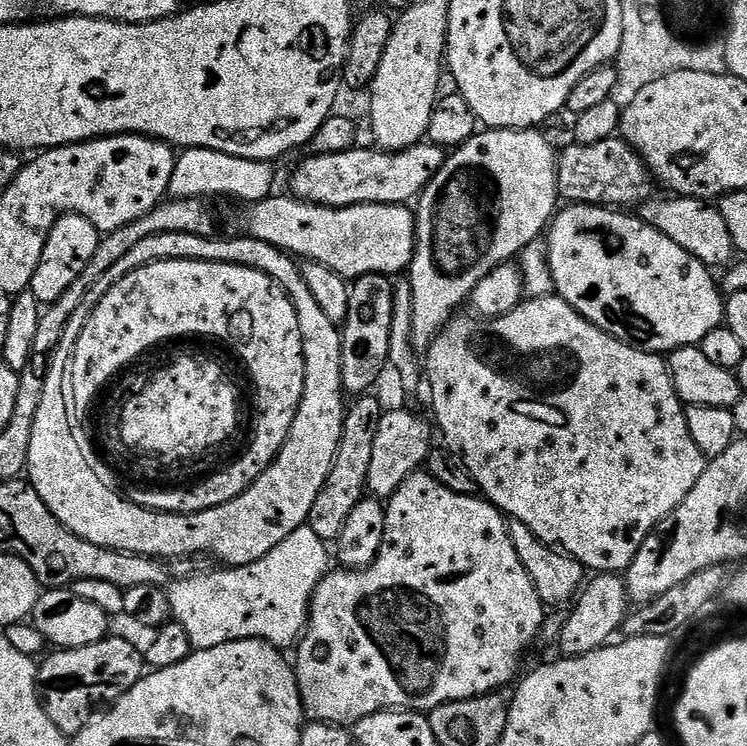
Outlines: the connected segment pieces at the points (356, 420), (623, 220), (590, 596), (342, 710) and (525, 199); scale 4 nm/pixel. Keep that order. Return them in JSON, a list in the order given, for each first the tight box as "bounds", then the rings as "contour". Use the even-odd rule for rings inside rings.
[{"bounds":[307,394,382,542],"contour":[[[364,394],[347,405],[344,414],[344,429],[340,445],[336,451],[336,461],[314,501],[310,506],[307,528],[314,530],[318,538],[325,542],[335,542],[338,534],[342,534],[342,526],[346,526],[346,517],[363,500],[368,486],[370,474],[370,457],[374,454],[374,434],[378,434],[378,422],[382,415],[382,407],[372,394]]]},{"bounds":[546,203,726,354],"contour":[[[569,203],[564,207],[561,207],[555,213],[554,219],[546,232],[548,269],[554,278],[555,295],[561,296],[573,310],[585,316],[594,326],[598,326],[604,332],[609,332],[610,335],[618,338],[623,344],[630,344],[634,348],[641,348],[644,352],[667,354],[674,351],[675,348],[698,346],[702,342],[702,338],[706,338],[706,334],[710,334],[710,330],[719,328],[725,323],[726,300],[718,287],[717,277],[713,275],[707,264],[704,264],[698,258],[694,258],[686,250],[682,250],[682,246],[678,246],[678,242],[674,242],[670,238],[666,238],[666,234],[654,230],[654,226],[644,223],[639,215],[632,214],[632,216],[627,216],[624,213],[627,211],[624,210],[613,210],[611,207],[597,206],[595,204]]]},{"bounds":[558,574,630,657],"contour":[[[616,574],[593,575],[583,585],[571,608],[572,613],[568,617],[566,615],[563,617],[560,626],[558,643],[564,651],[561,653],[565,657],[590,654],[596,648],[603,648],[615,637],[612,636],[615,632],[619,633],[623,629],[624,620],[630,611],[627,583]]]},{"bounds":[294,470,546,726],"contour":[[[417,470],[405,478],[400,489],[387,501],[386,507],[386,534],[382,538],[382,546],[375,562],[370,567],[359,570],[329,571],[322,578],[322,582],[318,582],[312,595],[312,604],[308,608],[308,626],[294,648],[294,671],[300,702],[304,705],[304,715],[309,721],[354,726],[370,714],[389,710],[427,714],[449,702],[499,693],[504,690],[500,688],[506,687],[508,683],[511,685],[517,679],[520,655],[531,646],[536,635],[541,635],[546,619],[546,605],[538,598],[538,590],[534,590],[534,582],[530,582],[526,566],[518,562],[518,550],[514,550],[514,542],[510,542],[508,533],[509,521],[499,508],[495,508],[479,495],[463,496],[442,486],[424,470]]]},{"bounds":[410,128,558,350],"contour":[[[490,128],[477,131],[476,135],[455,149],[434,173],[431,184],[424,187],[414,208],[416,249],[412,255],[410,279],[414,290],[412,345],[417,350],[428,349],[459,309],[456,307],[471,297],[474,286],[478,286],[490,270],[519,257],[525,246],[541,239],[558,208],[557,171],[557,149],[552,149],[551,142],[540,130]]]}]

